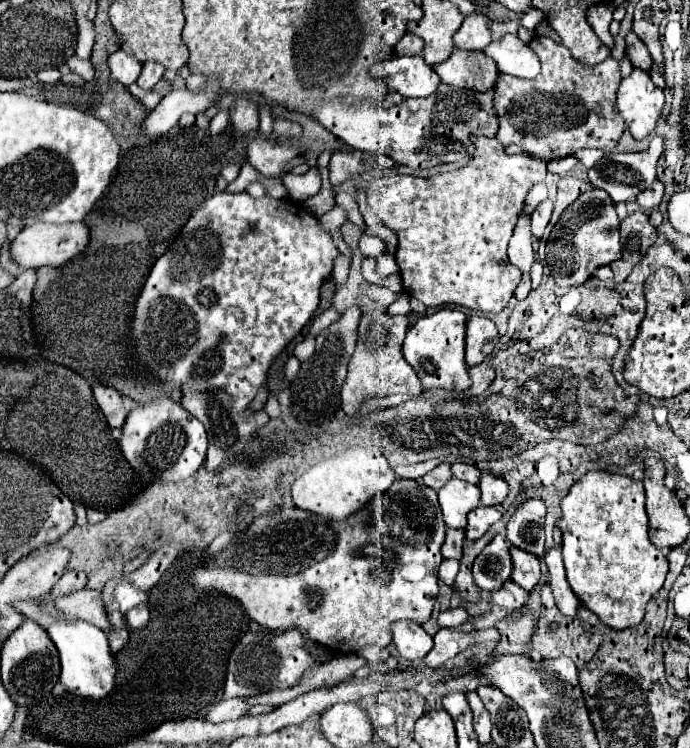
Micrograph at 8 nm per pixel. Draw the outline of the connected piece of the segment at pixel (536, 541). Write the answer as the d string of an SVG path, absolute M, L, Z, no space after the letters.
M528 499L508 521L506 539L512 547L528 551L536 557L544 555L544 515L546 507L540 499Z

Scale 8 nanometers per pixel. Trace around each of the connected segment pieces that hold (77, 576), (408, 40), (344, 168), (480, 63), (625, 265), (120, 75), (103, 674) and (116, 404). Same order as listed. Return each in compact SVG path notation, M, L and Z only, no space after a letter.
M66 571L52 589L52 597L64 597L86 587L86 575L82 571Z
M406 33L398 45L396 45L396 55L418 55L424 49L424 41L420 37L416 37L414 33Z
M336 151L330 159L330 183L336 187L350 179L352 175L362 173L362 153L360 151Z
M454 49L454 53L434 69L442 83L474 91L492 89L500 77L500 69L484 51Z
M636 211L620 223L622 259L610 263L616 283L622 283L630 275L632 267L646 255L648 247L654 241L656 241L656 229L652 227L644 211Z
M122 49L108 55L108 67L110 67L112 79L122 83L124 87L132 85L138 79L140 71L142 71L142 65Z
M60 621L56 625L50 625L46 631L60 653L62 663L60 683L68 689L68 693L86 699L106 697L116 683L116 669L118 669L106 633L86 621Z
M92 383L92 391L94 391L94 399L100 411L104 413L108 425L122 427L126 421L126 409L122 405L122 395L114 387L102 385L102 383Z

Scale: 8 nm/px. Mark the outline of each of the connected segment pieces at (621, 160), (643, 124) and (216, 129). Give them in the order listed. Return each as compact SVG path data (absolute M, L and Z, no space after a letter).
M654 135L648 151L644 151L644 153L616 153L616 155L608 155L608 157L600 159L588 171L588 177L590 177L592 185L596 185L598 189L604 189L612 197L614 203L634 201L638 197L638 193L642 193L644 189L648 189L654 183L654 179L656 179L656 163L660 159L662 149L664 149L662 137Z
M634 69L622 79L618 89L618 111L636 141L642 141L656 129L662 107L664 91L650 81L648 73Z
M220 111L212 121L210 121L210 135L218 135L218 133L222 133L224 129L226 129L226 125L228 125L228 111Z

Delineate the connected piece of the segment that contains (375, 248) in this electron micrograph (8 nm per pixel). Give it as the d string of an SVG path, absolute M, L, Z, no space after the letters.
M364 233L364 235L360 237L360 251L362 251L362 255L366 255L366 257L376 257L376 259L378 259L380 255L386 253L386 241L384 241L382 237Z

